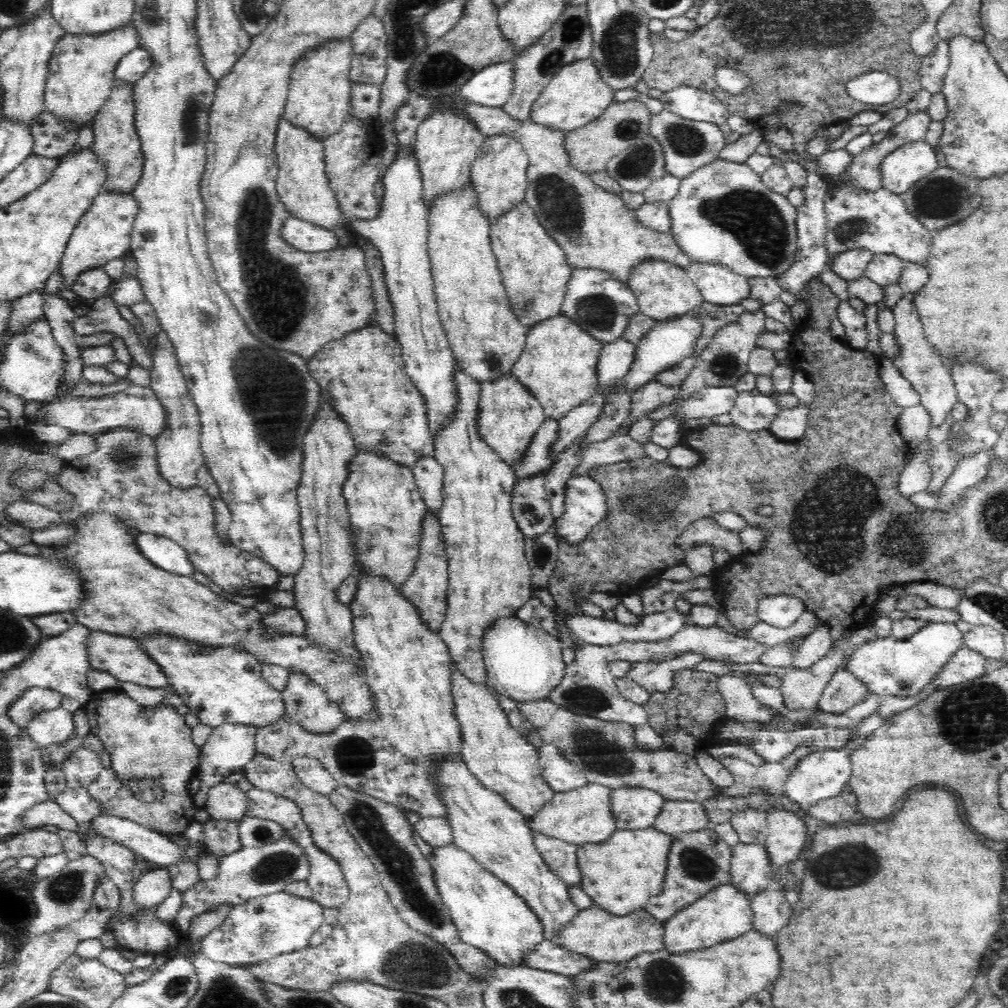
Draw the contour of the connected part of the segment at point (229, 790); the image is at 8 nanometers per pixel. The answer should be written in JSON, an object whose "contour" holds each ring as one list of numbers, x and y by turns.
{"contour":[[222,782,210,788,203,806,215,820,243,820,248,817,246,795,236,789,236,784]]}

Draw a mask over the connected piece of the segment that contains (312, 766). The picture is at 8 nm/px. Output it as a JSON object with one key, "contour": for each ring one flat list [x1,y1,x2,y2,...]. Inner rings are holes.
{"contour":[[296,759,293,768,305,788,313,790,322,796,329,796,339,789,338,782,322,767,316,759]]}

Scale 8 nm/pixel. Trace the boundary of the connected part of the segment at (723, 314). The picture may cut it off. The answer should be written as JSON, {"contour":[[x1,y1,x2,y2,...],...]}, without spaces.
{"contour":[[704,302,702,306,694,312,694,315,698,313,698,315,701,316,704,331,698,339,693,355,699,357,704,348,712,342,712,338,716,337,716,332,736,323,744,315,745,311,744,306,740,304,722,307,721,305]]}

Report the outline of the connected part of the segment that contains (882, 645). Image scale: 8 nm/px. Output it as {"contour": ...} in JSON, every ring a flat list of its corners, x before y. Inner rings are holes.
{"contour":[[926,622,926,628,918,630,912,638,900,640,893,636,888,636,888,638,876,638,866,642,866,644,862,644,860,648,856,648,852,660,845,665,845,668,856,674,856,677,860,677,860,681,864,681,874,695,916,696,928,684,933,684,934,678,942,672,942,668,948,664,948,660,962,648,964,635,965,633,955,624]]}

